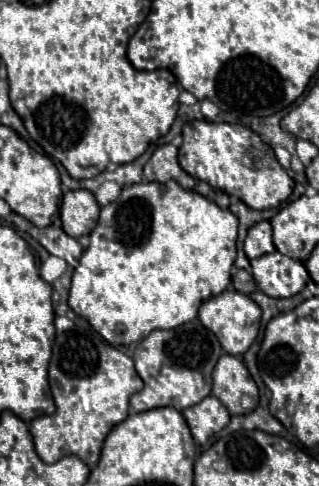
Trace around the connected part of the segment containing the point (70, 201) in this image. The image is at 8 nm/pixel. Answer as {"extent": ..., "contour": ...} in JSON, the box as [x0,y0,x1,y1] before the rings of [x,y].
{"extent":[60,190,100,238],"contour":[[[70,190],[62,198],[60,206],[60,218],[62,228],[68,236],[78,238],[82,234],[90,234],[96,226],[100,214],[100,206],[96,204],[96,198],[88,190]]]}

